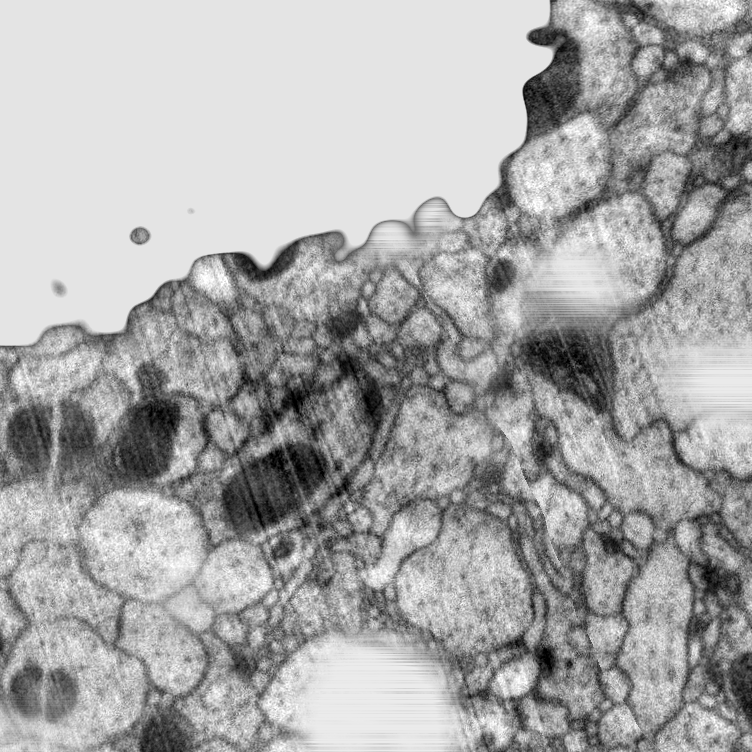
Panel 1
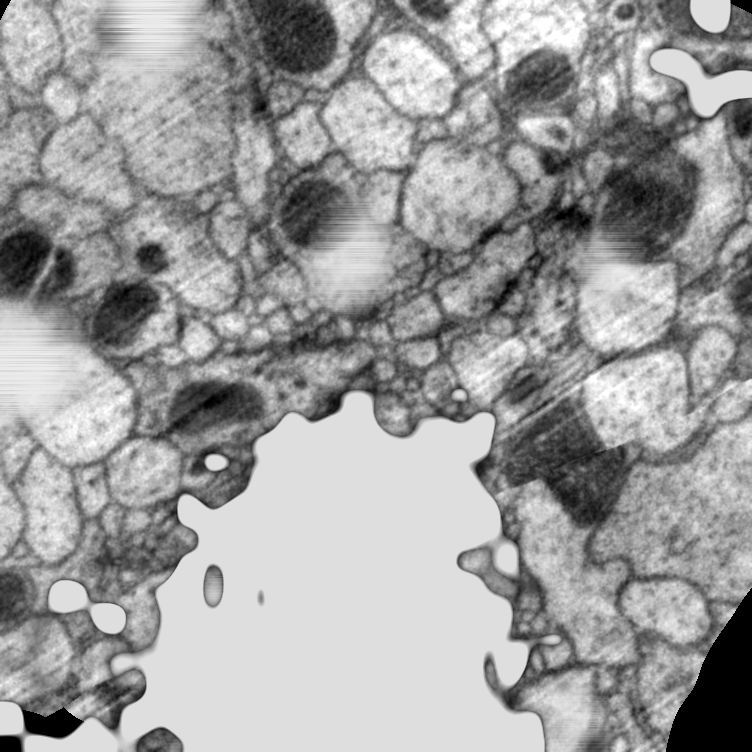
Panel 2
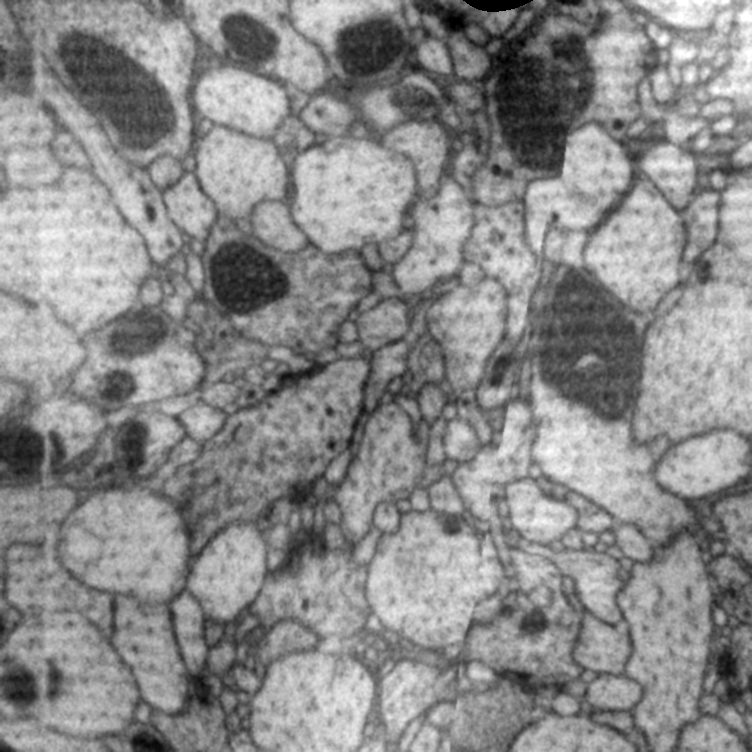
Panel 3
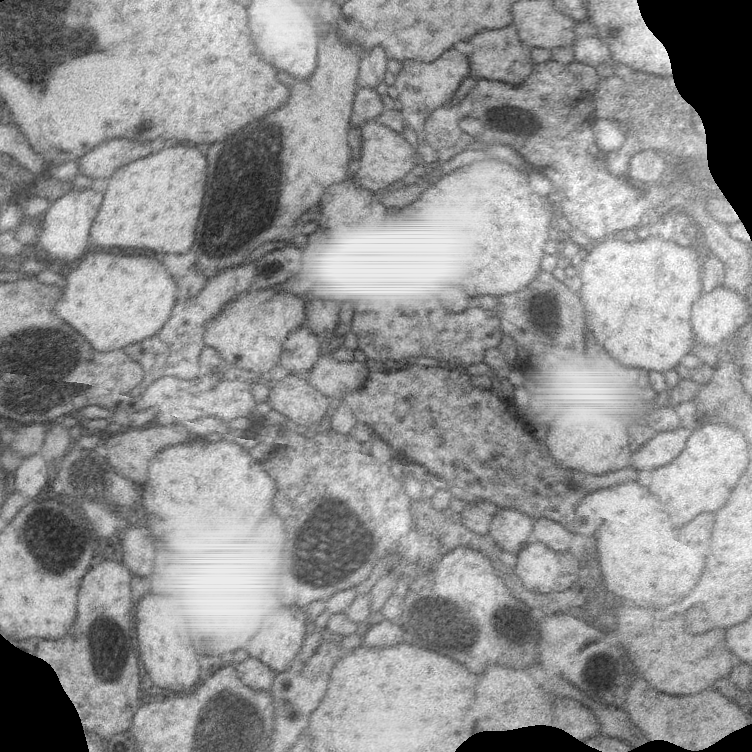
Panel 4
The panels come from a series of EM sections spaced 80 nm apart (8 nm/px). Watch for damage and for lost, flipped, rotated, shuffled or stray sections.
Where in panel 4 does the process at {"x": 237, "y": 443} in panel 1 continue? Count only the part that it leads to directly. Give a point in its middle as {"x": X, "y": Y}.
{"x": 510, "y": 528}

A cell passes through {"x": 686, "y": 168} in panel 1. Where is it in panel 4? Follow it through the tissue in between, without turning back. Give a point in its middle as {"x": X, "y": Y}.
{"x": 65, "y": 227}

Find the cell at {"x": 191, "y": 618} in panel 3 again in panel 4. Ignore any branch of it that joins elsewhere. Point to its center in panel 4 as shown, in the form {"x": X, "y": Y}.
{"x": 660, "y": 447}

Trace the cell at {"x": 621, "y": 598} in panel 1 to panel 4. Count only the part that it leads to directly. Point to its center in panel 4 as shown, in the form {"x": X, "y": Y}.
{"x": 420, "y": 84}

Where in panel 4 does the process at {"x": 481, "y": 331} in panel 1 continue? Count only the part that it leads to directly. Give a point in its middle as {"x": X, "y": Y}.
{"x": 247, "y": 329}

